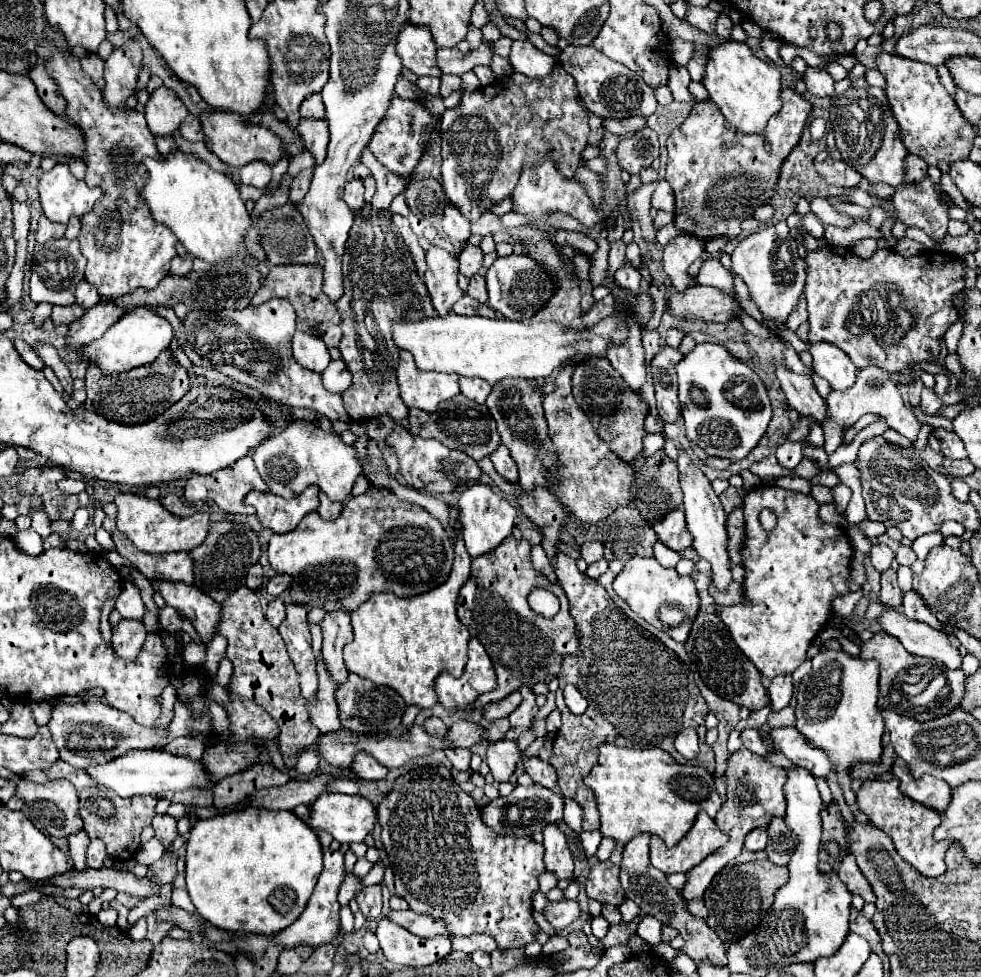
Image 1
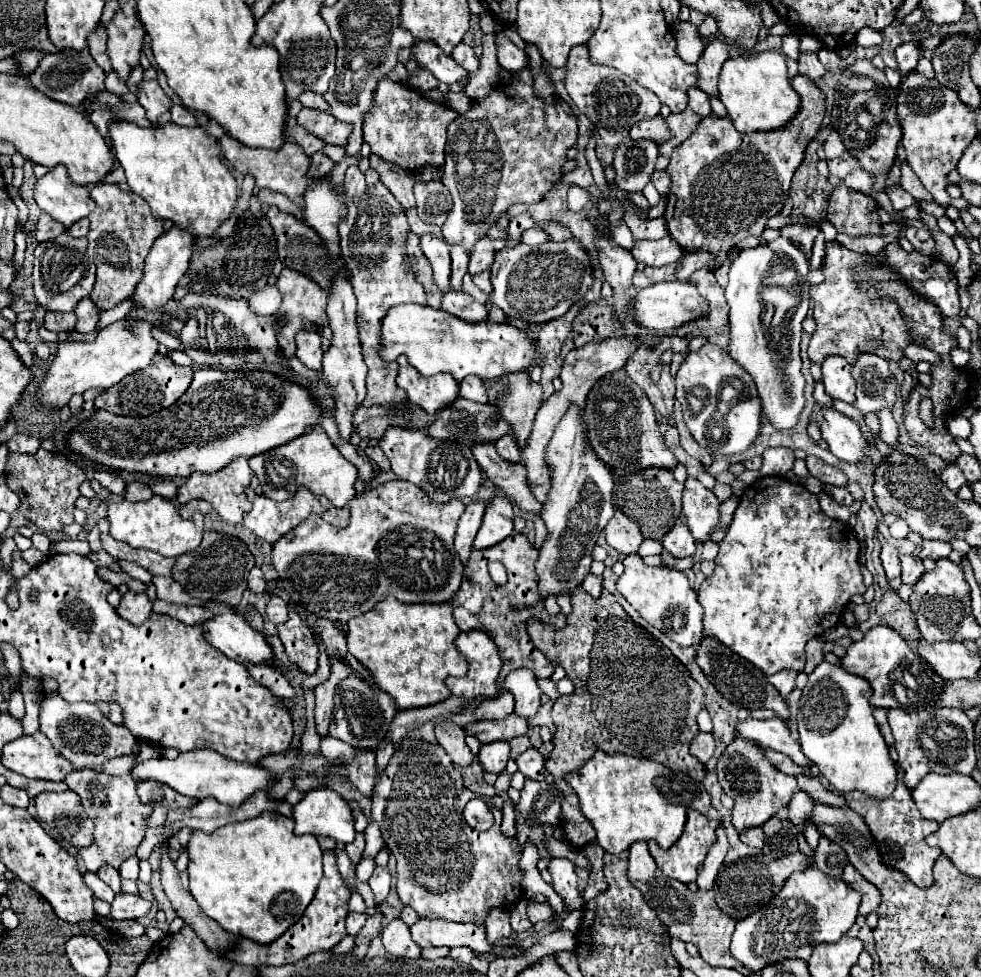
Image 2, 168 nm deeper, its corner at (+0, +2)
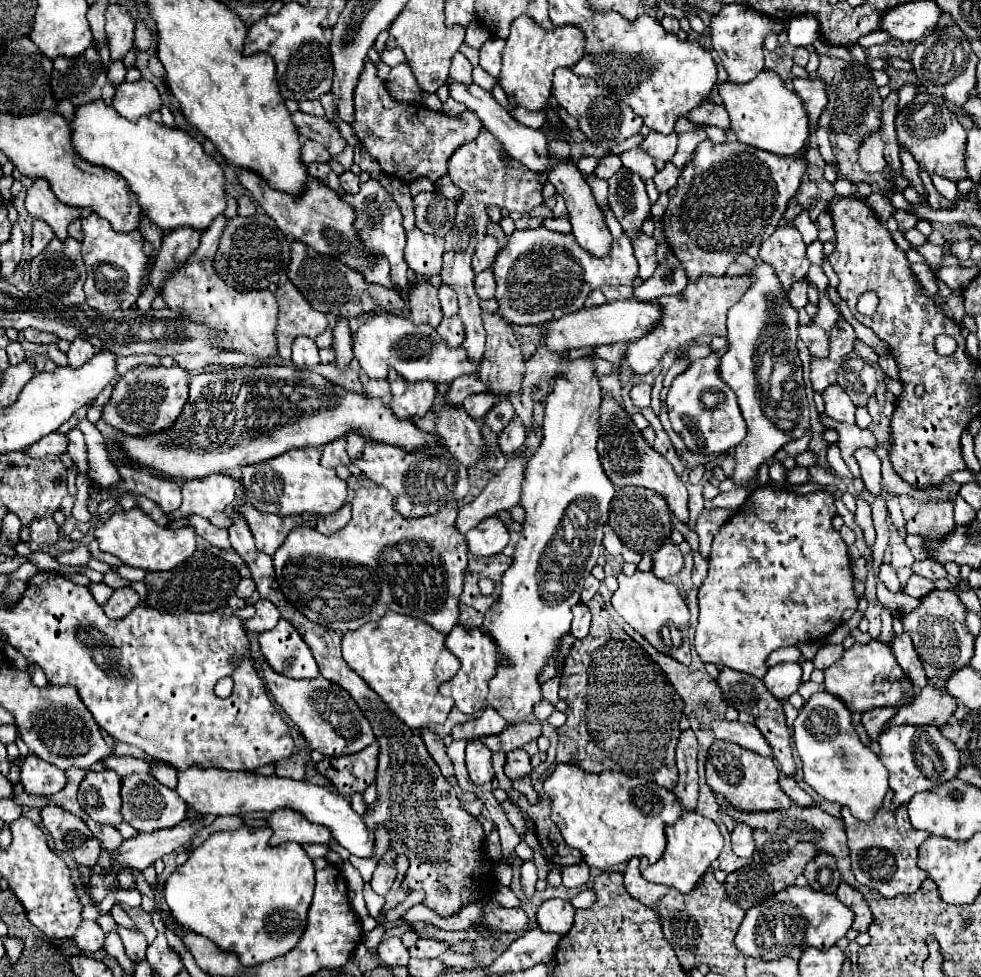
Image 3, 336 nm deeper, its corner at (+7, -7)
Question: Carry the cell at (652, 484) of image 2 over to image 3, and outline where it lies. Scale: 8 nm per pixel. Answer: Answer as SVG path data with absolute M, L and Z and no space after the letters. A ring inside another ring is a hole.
M643 487L617 489L609 511L611 511L609 525L615 529L615 533L623 541L623 545L627 549L633 549L639 555L653 555L661 545L671 541L669 535L671 535L671 527L673 527L673 523L671 523L673 513L667 505L667 501L651 489L643 489Z

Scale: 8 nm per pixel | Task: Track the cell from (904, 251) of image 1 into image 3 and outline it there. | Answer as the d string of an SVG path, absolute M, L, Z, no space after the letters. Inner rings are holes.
M923 243L923 245L919 245L917 247L917 251L925 257L925 261L927 263L931 263L931 265L939 265L939 261L941 261L941 257L943 257L943 249L941 247L937 247L937 245L933 245L933 243Z

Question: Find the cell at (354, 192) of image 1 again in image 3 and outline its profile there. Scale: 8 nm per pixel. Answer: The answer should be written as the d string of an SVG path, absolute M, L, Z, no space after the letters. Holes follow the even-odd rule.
M345 171L341 177L341 187L345 193L359 193L359 177L351 171Z

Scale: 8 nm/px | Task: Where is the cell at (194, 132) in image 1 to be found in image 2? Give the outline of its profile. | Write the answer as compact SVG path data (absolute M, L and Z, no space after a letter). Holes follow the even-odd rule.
M172 106L170 108L170 114L172 114L172 122L178 124L178 126L198 126L196 124L196 118L192 116L190 110L186 110L184 106Z

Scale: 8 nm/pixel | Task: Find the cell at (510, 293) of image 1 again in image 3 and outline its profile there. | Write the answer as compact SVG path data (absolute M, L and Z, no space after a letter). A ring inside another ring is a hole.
M539 227L515 231L509 237L507 247L499 251L493 263L493 275L497 283L495 299L499 303L499 315L511 325L543 325L583 309L593 289L603 285L631 285L638 276L638 263L627 235L623 235L621 241L613 241L607 259L595 259L575 243L573 235Z

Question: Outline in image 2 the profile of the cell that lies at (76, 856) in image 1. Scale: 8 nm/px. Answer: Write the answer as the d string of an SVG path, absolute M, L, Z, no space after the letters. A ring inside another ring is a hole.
M86 872L84 874L84 882L94 890L94 894L96 894L96 898L100 898L100 900L104 900L104 902L112 902L114 900L114 894L112 894L112 890L96 876L96 874L90 874L90 872Z

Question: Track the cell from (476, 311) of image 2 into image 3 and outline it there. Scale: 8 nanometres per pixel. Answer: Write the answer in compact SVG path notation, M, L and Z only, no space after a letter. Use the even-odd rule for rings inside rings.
M459 315L443 317L437 331L443 339L447 339L447 343L451 343L451 347L459 347L465 339L465 327L463 327L463 321L459 319Z

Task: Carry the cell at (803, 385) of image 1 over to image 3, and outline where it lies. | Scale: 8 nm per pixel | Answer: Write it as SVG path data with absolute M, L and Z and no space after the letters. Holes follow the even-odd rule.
M857 449L853 453L853 457L857 459L859 463L859 469L861 469L861 479L865 483L865 489L873 495L881 495L881 463L879 463L879 457L875 455L875 451L871 449Z

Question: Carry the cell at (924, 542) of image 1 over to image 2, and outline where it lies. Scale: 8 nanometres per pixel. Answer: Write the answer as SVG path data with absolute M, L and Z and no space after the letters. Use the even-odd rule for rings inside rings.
M924 540L924 542L922 542L920 556L922 556L922 558L938 560L938 558L948 558L950 552L952 552L952 548L950 548L950 544L946 544L946 542L928 542L928 540Z

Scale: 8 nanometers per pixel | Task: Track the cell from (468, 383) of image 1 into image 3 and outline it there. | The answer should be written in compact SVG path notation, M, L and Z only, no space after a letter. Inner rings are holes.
M475 393L475 395L469 395L465 401L463 401L463 409L473 417L473 419L481 419L493 405L495 405L495 395L489 395L489 393Z

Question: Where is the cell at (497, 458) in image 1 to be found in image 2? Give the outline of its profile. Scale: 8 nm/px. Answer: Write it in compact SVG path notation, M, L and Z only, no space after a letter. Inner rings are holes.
M506 434L506 436L498 438L496 440L496 450L508 462L520 462L520 446L518 446L518 442L514 442L512 434Z

